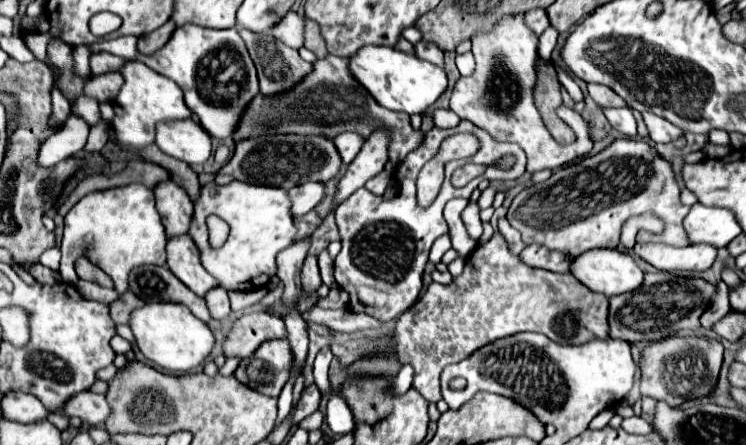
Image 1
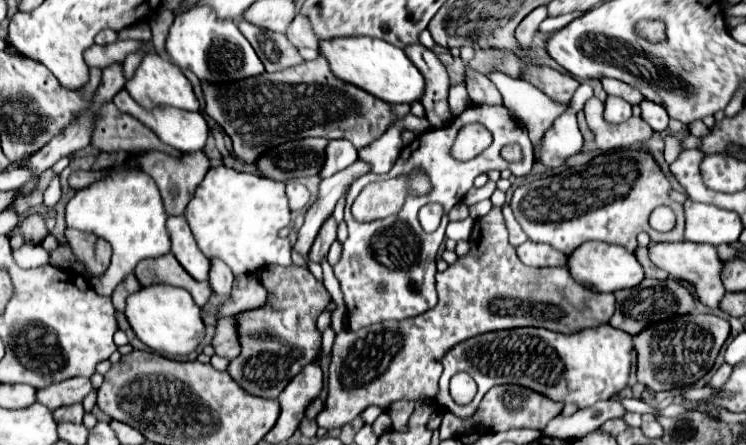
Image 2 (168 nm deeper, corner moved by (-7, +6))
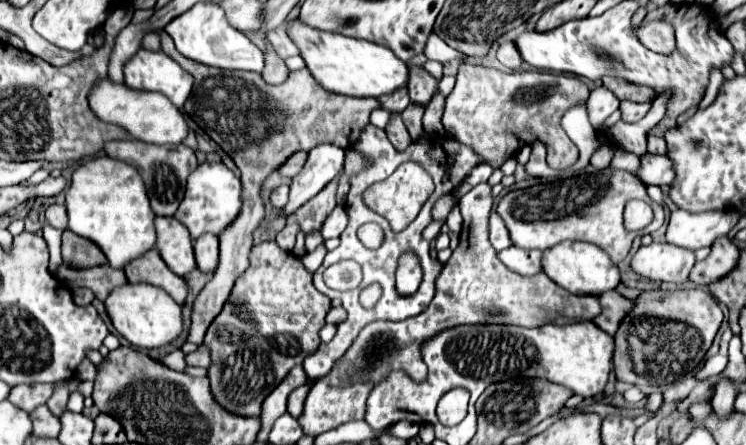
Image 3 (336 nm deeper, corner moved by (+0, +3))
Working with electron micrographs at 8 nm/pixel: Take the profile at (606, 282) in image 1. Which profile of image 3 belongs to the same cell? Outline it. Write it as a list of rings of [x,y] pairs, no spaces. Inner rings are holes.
[[[562,241],[552,249],[544,251],[544,273],[550,275],[554,283],[576,295],[602,295],[620,285],[620,269],[608,259],[608,253],[592,243]]]

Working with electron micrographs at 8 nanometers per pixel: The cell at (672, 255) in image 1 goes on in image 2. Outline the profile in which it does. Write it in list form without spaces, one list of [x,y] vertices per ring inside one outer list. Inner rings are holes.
[[[661,242],[661,244],[649,244],[649,258],[655,262],[657,268],[665,270],[671,278],[675,280],[683,280],[687,284],[691,284],[693,288],[699,288],[697,298],[707,304],[709,308],[717,308],[725,288],[721,282],[721,268],[723,262],[717,256],[717,248],[711,244],[695,244],[695,242]]]

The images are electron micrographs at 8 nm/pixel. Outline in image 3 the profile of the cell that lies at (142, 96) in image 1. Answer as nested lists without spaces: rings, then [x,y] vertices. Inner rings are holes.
[[[140,49],[124,67],[124,83],[136,91],[158,91],[180,109],[190,95],[194,79],[162,51]]]

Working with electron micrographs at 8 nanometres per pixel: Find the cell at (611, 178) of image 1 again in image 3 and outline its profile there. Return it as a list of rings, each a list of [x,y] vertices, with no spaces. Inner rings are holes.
[[[606,167],[602,171],[588,169],[572,177],[508,191],[496,211],[504,219],[512,243],[522,249],[546,251],[562,241],[588,241],[602,247],[614,263],[620,263],[628,255],[636,237],[654,233],[664,223],[664,209],[650,201],[646,185],[640,183],[636,175],[614,167]],[[630,199],[646,201],[654,209],[652,223],[640,231],[628,231],[624,227],[624,207]]]

